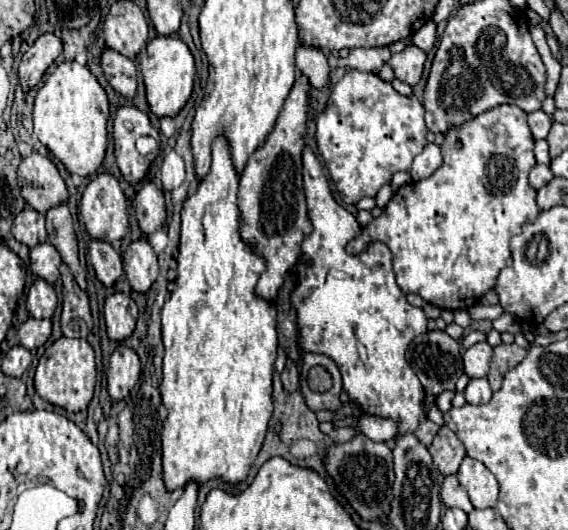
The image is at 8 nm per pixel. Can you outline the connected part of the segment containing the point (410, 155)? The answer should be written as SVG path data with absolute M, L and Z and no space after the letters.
M347 70L345 76L333 86L327 108L317 118L317 150L325 160L331 180L337 188L337 194L345 204L357 204L365 196L375 196L383 184L391 182L391 176L399 170L409 170L413 158L425 148L427 144L427 126L425 126L425 108L423 104L411 94L403 96L393 90L391 82L381 80L379 74L361 72L361 70Z

